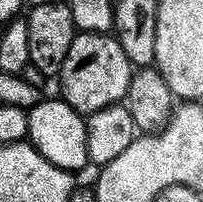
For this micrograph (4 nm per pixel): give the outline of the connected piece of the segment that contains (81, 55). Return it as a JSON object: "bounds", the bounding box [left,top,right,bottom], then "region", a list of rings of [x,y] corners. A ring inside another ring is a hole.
{"bounds":[58,31,134,114],"region":[[[77,31],[74,42],[70,42],[66,62],[62,62],[58,83],[64,91],[61,92],[63,100],[76,112],[87,114],[121,103],[128,92],[133,73],[134,65],[115,35]]]}

